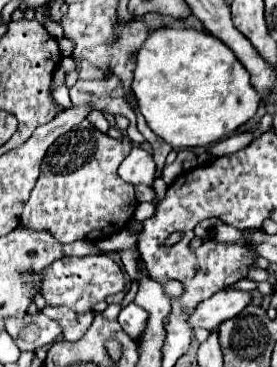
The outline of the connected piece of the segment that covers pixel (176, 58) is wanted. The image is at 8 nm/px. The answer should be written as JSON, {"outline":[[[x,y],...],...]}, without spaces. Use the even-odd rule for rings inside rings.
{"outline":[[[159,27],[153,29],[143,41],[141,49],[135,53],[133,69],[133,93],[137,105],[147,125],[155,135],[167,141],[173,149],[185,147],[207,147],[229,137],[239,125],[243,125],[257,111],[259,95],[249,83],[247,69],[239,63],[233,51],[213,37],[211,33],[193,31],[193,29],[171,29]]]}

